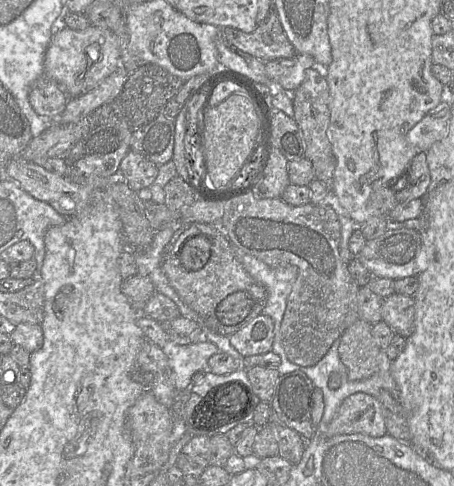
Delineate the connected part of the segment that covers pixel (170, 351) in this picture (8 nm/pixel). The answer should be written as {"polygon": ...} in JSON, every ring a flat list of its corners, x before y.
{"polygon":[[202,338,188,345,170,345,165,350,174,373,176,391,189,389,192,376,200,370,208,369,209,358,219,352,217,346]]}

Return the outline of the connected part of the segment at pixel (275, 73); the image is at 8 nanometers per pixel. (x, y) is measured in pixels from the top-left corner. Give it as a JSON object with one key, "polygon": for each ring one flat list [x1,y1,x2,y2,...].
{"polygon":[[298,53,292,58,281,58,265,62,265,70,271,84,285,91,295,91,303,82,306,71,314,68,311,55]]}

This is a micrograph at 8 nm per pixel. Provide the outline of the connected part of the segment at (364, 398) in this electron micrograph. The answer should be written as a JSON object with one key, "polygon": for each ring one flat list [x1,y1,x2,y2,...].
{"polygon":[[363,392,345,398,330,423,322,425,320,421,316,427,318,434,328,437,355,433,380,437,387,433,379,399]]}

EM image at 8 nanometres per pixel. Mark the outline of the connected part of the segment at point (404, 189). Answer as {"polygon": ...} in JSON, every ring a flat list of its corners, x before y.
{"polygon":[[418,152,406,173,394,183,398,203,422,199,430,185,430,171,425,152]]}

